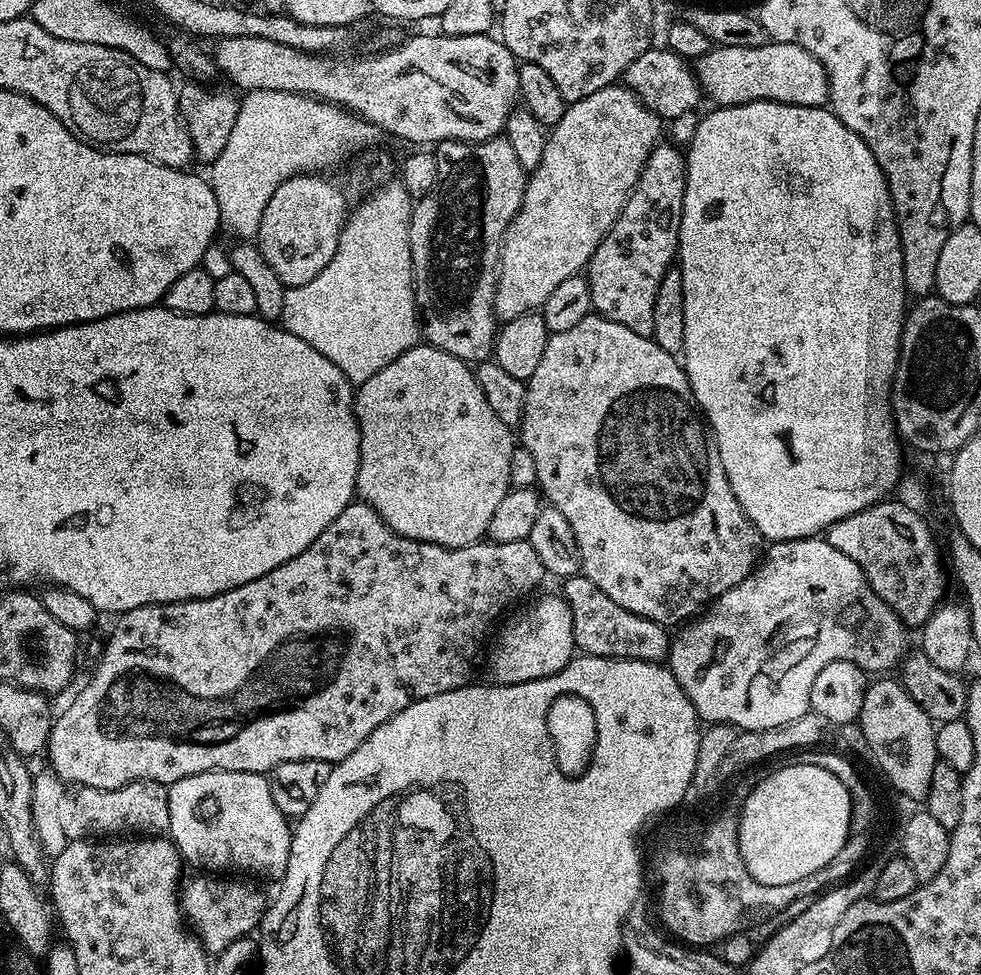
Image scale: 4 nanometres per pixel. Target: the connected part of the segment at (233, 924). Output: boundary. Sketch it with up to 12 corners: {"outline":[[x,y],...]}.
{"outline":[[196,874],[180,907],[209,954],[255,933],[266,899],[240,878]]}

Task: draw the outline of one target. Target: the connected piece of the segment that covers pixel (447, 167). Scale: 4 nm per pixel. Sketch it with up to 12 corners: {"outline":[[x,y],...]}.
{"outline":[[507,135],[435,145],[415,201],[423,339],[487,361],[526,173]]}

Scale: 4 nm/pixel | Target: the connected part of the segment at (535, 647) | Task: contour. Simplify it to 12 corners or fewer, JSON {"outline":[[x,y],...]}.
{"outline":[[563,595],[533,599],[500,632],[497,684],[558,674],[577,651]]}

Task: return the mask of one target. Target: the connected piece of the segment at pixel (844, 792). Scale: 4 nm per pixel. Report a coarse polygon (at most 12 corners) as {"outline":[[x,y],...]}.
{"outline":[[821,765],[757,779],[739,810],[760,884],[822,870],[853,831],[850,790]]}

